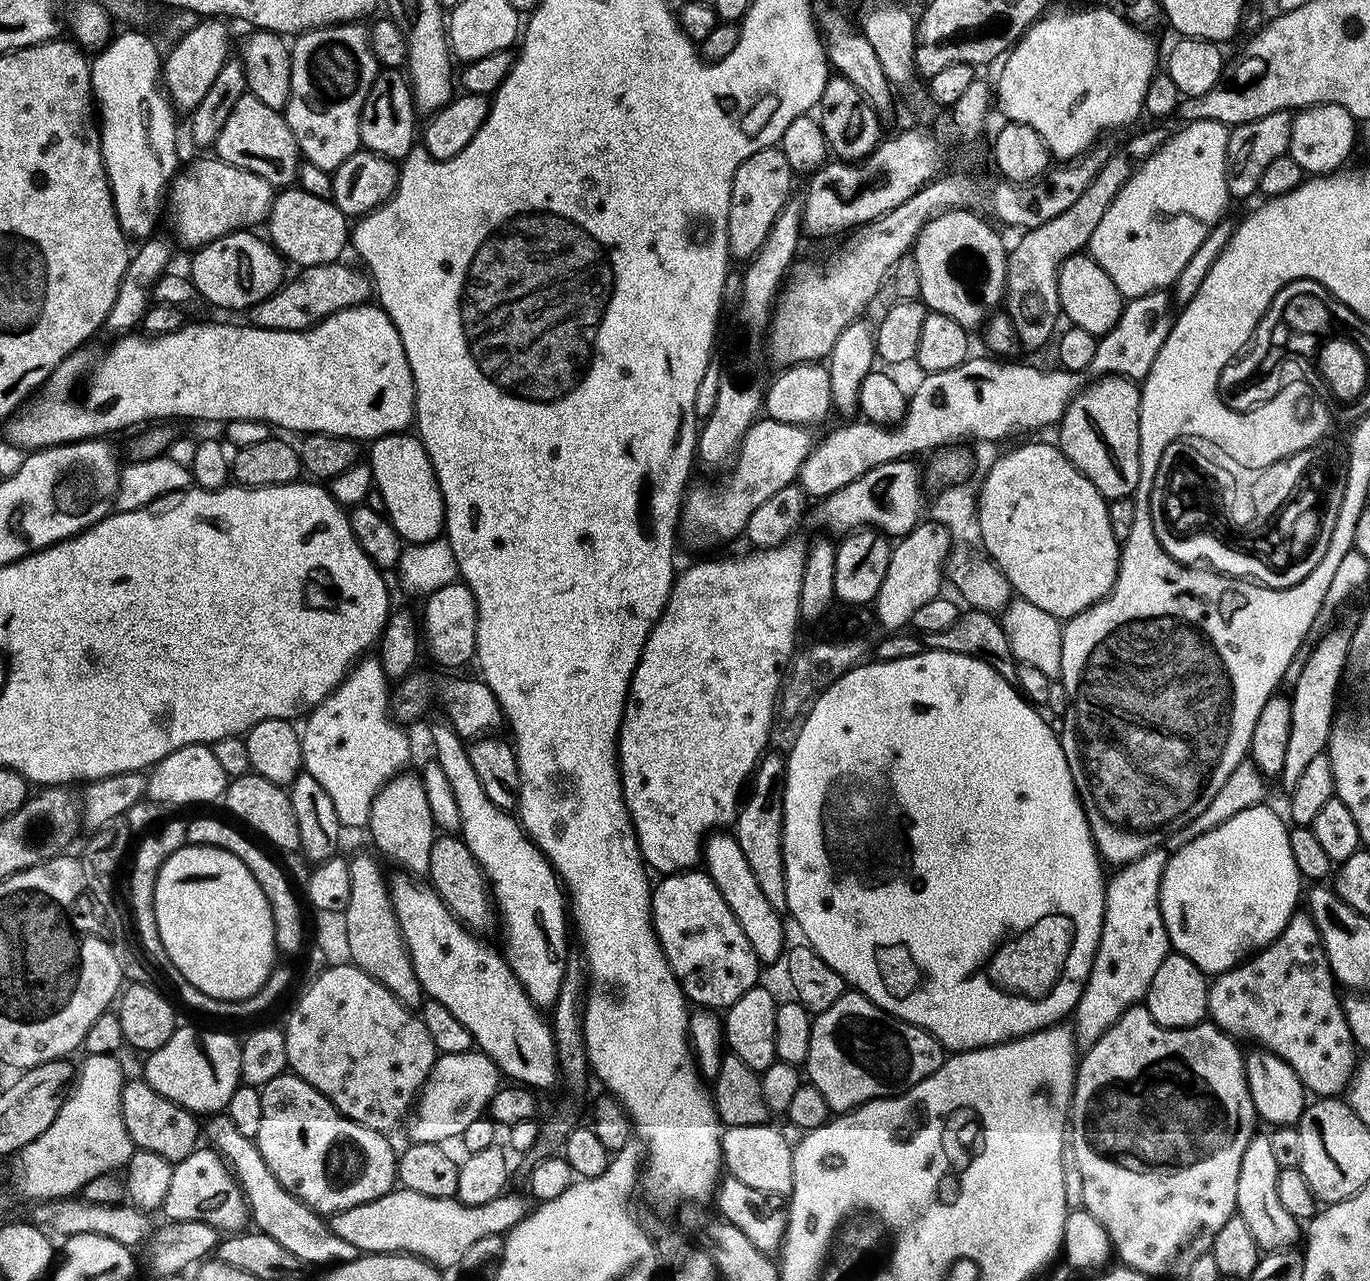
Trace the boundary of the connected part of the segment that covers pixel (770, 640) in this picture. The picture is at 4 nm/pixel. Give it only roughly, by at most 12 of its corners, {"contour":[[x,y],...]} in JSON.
{"contour":[[806,544],[673,579],[618,763],[653,873],[765,755]]}

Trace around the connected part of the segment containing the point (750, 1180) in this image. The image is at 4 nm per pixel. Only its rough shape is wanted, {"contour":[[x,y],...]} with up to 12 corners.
{"contour":[[771,1123],[725,1127],[727,1175],[787,1197],[792,1148]]}

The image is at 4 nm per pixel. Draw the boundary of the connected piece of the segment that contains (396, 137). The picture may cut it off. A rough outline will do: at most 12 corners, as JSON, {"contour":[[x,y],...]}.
{"contour":[[405,73],[377,75],[360,143],[393,162],[413,155],[418,113]]}

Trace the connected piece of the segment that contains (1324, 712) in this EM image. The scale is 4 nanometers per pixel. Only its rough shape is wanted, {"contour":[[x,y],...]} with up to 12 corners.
{"contour":[[1333,627],[1291,685],[1290,790],[1325,755],[1352,633]]}

